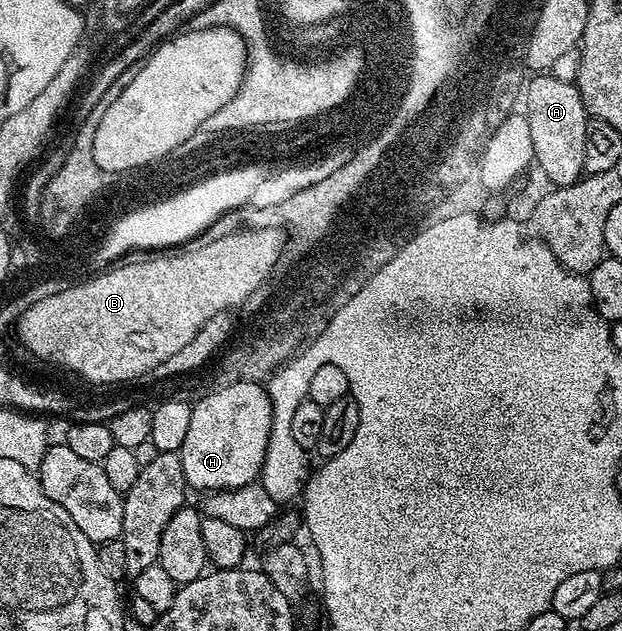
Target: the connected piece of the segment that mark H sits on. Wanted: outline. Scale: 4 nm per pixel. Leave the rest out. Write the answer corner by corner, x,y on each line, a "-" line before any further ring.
237,386
192,403
191,425
179,451
186,487
200,492
234,490
258,481
271,436
269,402
257,386

